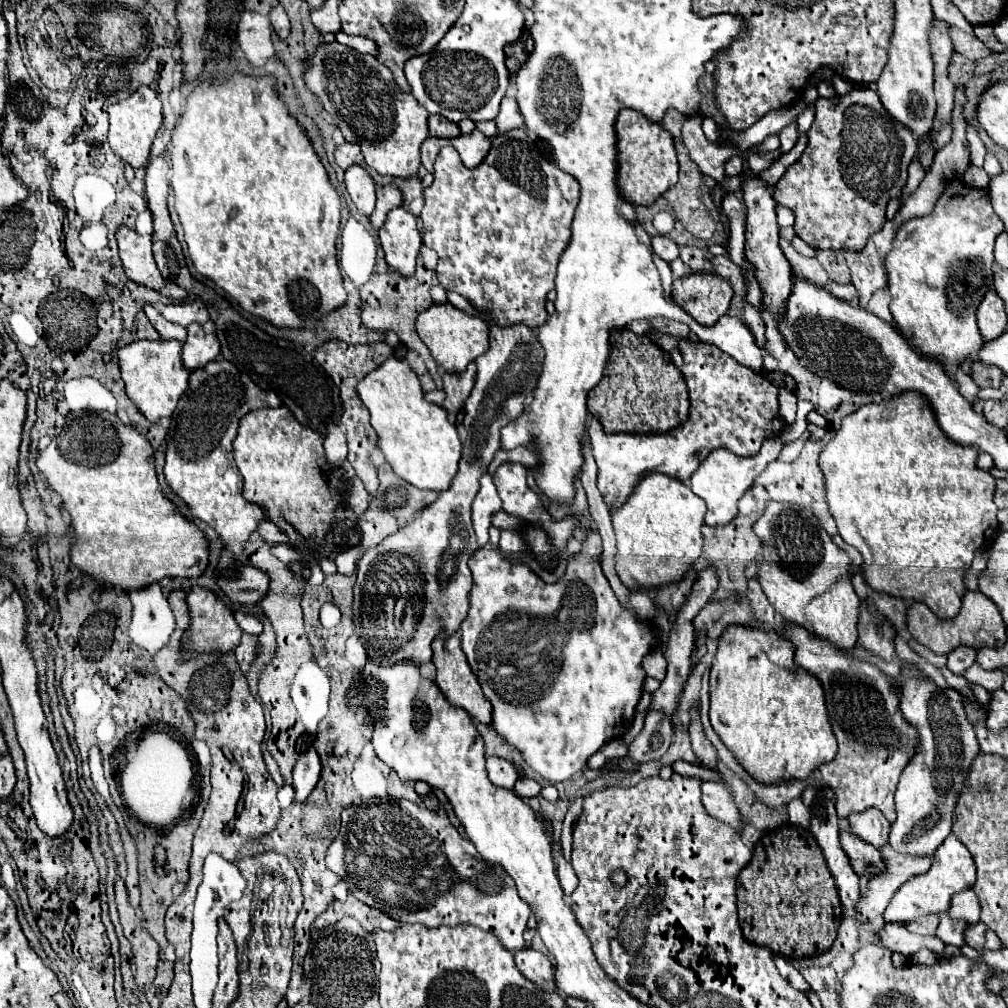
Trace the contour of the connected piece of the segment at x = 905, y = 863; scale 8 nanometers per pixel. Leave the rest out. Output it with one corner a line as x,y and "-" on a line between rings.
892,853
892,855
884,855
884,859
886,859
886,869
882,873
876,873
868,881
866,889
858,899
858,907
854,907
854,917
860,923
870,923
878,919
884,913
896,889
906,879
928,871
932,865
932,855
918,857
918,855

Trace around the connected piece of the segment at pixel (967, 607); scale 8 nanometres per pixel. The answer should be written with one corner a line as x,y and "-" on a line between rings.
966,591
962,597
962,609
952,619
940,619
926,605
922,605
920,601
914,601
908,605
906,625
918,643
922,643
924,647
940,655
948,655
958,645
980,649
980,647
1002,647
1006,643
1006,623
998,607
980,591

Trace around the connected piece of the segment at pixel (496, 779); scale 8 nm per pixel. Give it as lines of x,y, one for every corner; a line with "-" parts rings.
488,757
486,759
486,773
494,785
504,787
504,789
512,789
518,779
514,765
502,757

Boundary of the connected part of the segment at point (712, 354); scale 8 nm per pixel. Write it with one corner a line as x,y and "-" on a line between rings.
650,327
650,333
664,347
672,363
682,371
684,379
688,381
690,413
686,423
668,433
604,433
598,419
590,419
590,443
594,449
594,459
598,463
598,489
604,493
604,499
610,505
610,509
620,507
632,493
634,483
650,471
668,473
672,477
678,477
680,481
686,481
694,473
694,467
698,467
714,449
726,447
736,455
750,457
758,453
766,439
780,435
786,427
778,411
778,387
770,383
762,373
750,371
748,367
738,367
738,363
730,359
730,355
718,351
718,347
710,347
710,343
678,339
674,335
656,331
654,327

